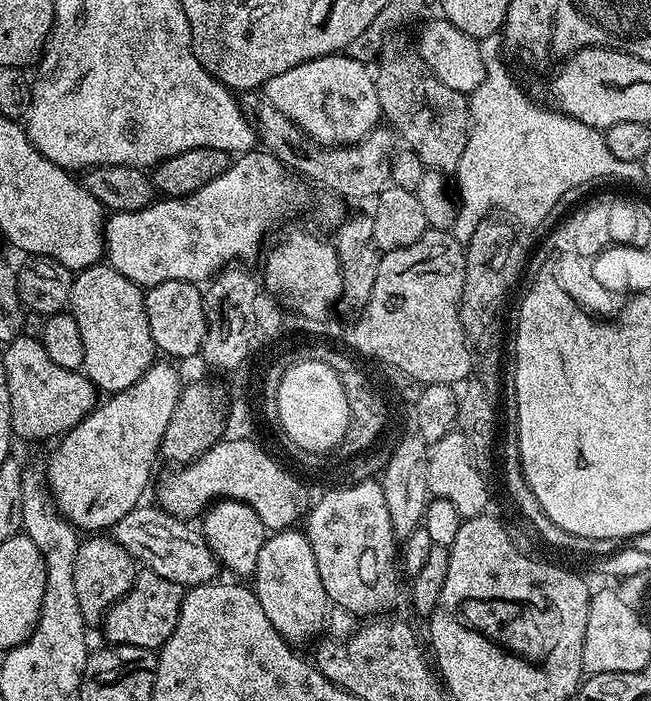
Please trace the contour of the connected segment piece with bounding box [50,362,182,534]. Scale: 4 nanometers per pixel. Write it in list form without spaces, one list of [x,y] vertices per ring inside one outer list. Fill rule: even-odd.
[[[157,362],[134,386],[109,395],[105,402],[85,416],[78,426],[74,426],[59,437],[56,449],[52,452],[52,476],[50,472],[50,495],[60,515],[65,516],[78,530],[85,528],[85,533],[96,534],[101,530],[115,529],[116,523],[130,510],[141,503],[144,491],[149,491],[153,479],[152,467],[160,456],[162,434],[166,434],[166,425],[170,422],[170,414],[174,414],[174,406],[182,391],[182,379],[168,364]]]

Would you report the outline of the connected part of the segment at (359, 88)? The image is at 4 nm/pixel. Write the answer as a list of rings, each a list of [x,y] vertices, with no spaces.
[[[333,54],[319,56],[310,62],[302,62],[286,74],[278,74],[270,78],[263,86],[262,95],[275,108],[282,110],[290,122],[294,122],[312,140],[325,146],[356,144],[369,136],[381,123],[380,103],[376,89],[376,77],[371,67],[367,68],[360,60],[348,56],[352,54]]]

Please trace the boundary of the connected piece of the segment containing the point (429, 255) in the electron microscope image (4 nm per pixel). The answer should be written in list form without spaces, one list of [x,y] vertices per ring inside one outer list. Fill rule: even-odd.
[[[428,228],[410,246],[395,248],[383,253],[378,262],[374,288],[370,291],[372,305],[366,311],[370,342],[384,359],[400,365],[408,380],[417,380],[417,385],[447,384],[459,385],[473,375],[472,354],[469,336],[464,333],[460,321],[460,299],[463,290],[463,274],[466,272],[465,248],[452,232]]]

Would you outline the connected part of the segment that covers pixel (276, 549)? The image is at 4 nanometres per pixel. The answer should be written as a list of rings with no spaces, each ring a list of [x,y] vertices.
[[[273,531],[258,554],[254,573],[254,591],[258,602],[262,602],[262,610],[266,610],[266,618],[270,618],[270,626],[274,626],[281,638],[293,646],[304,644],[307,640],[315,641],[321,635],[319,632],[324,628],[324,619],[330,609],[314,550],[307,535],[296,531]]]

